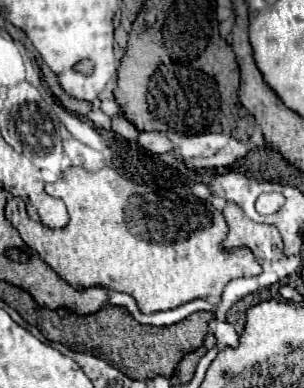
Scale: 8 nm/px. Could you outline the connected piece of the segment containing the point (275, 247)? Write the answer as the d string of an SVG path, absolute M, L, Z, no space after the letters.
M228 203L222 213L230 227L222 247L248 247L256 259L282 259L282 239L274 225L254 223L236 203Z

